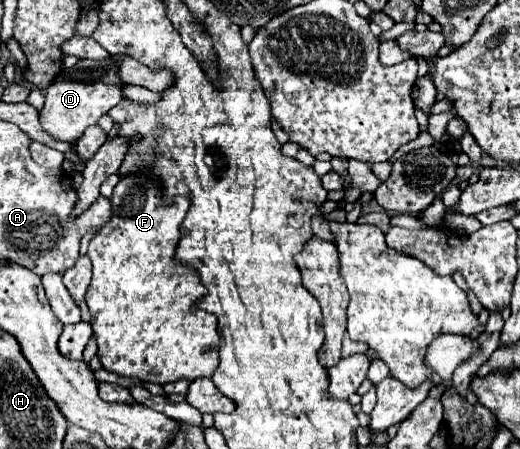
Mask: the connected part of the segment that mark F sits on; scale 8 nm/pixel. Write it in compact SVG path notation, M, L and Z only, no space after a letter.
M138 172L120 176L112 196L112 216L90 240L88 256L94 264L92 282L86 292L86 304L92 314L92 330L98 340L98 354L102 366L108 372L116 372L126 378L138 378L142 382L168 384L180 378L196 380L212 376L218 366L218 320L212 314L196 308L194 304L206 296L198 272L192 266L178 264L174 252L180 240L180 224L190 208L188 196L176 196L170 206L166 206L162 188L154 176Z

